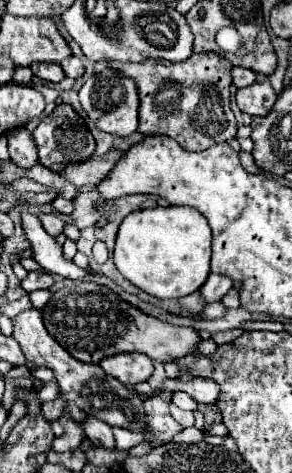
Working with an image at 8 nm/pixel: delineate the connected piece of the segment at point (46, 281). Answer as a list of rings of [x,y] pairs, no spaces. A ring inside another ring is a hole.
[[[28,273],[26,279],[22,279],[22,289],[26,293],[36,291],[36,289],[50,289],[54,283],[50,273]]]

